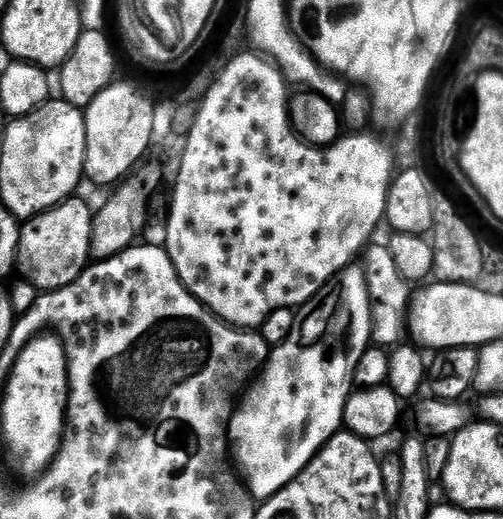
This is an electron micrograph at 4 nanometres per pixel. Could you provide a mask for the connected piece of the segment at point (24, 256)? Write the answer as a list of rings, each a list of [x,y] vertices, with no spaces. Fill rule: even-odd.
[[[70,198],[45,212],[29,217],[20,225],[17,237],[16,271],[42,293],[54,292],[79,278],[90,263],[91,226],[94,209],[78,198]]]

